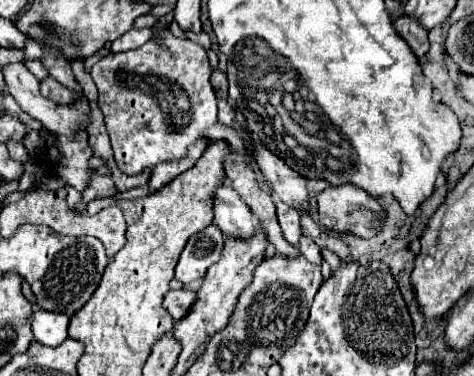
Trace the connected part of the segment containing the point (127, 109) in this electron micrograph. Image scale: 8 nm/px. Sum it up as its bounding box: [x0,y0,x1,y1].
[90,31,246,175]

